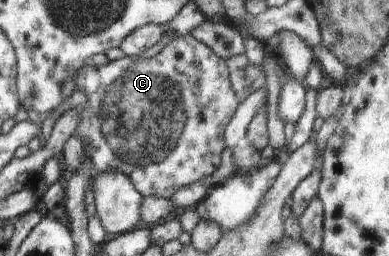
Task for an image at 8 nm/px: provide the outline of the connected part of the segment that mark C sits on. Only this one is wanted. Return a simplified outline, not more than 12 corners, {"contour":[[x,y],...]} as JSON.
{"contour":[[191,35],[83,65],[75,137],[171,199],[219,165],[240,105]]}

